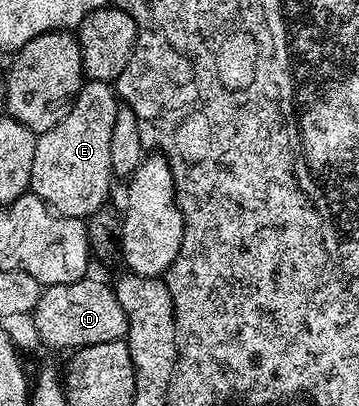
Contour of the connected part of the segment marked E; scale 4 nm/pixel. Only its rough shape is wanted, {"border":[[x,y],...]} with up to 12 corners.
{"border":[[88,80],[37,135],[30,188],[62,216],[109,203],[121,107]]}

